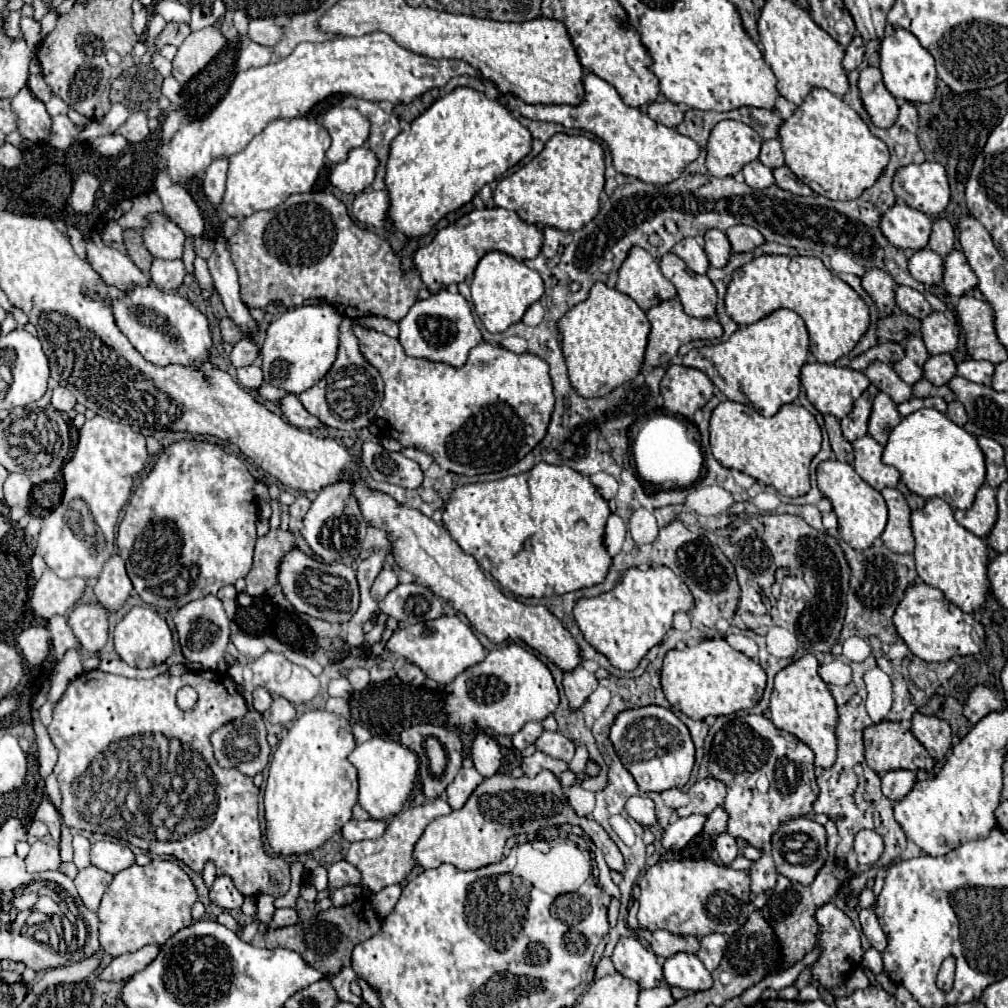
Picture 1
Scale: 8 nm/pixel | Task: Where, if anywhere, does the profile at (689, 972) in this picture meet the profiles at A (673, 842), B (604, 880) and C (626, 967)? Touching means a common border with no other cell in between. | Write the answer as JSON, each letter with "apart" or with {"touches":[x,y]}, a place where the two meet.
{"A":"apart","B":"apart","C":{"touches":[662,971]}}

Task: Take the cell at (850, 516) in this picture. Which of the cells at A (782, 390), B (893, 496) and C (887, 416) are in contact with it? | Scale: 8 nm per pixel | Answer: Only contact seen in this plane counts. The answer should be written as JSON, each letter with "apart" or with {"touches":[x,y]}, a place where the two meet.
{"A":"apart","B":{"touches":[887,513]},"C":"apart"}

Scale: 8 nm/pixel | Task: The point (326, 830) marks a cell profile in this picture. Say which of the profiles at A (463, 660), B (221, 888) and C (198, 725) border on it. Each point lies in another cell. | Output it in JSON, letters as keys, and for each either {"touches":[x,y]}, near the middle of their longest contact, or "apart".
{"A":"apart","B":"apart","C":{"touches":[281,855]}}

